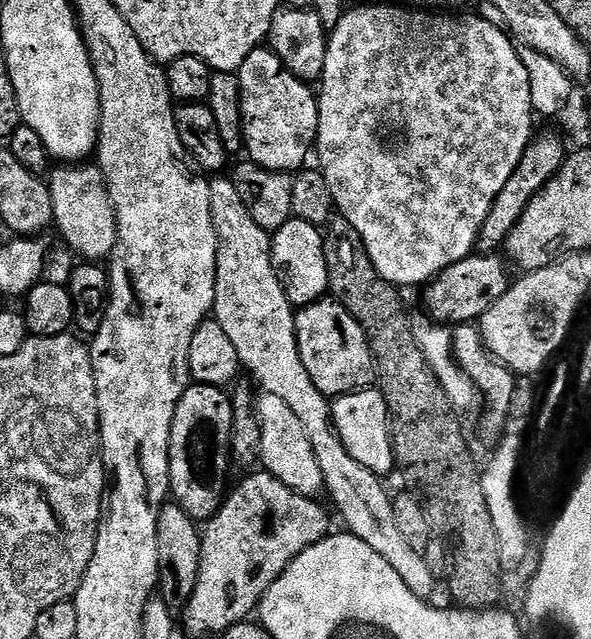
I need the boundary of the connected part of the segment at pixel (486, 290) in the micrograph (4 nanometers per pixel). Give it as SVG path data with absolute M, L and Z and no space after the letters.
M468 254L424 287L425 310L429 313L426 315L438 324L450 327L461 326L464 322L476 323L485 315L487 308L491 308L491 304L509 290L511 277L508 269L506 259L497 254Z

